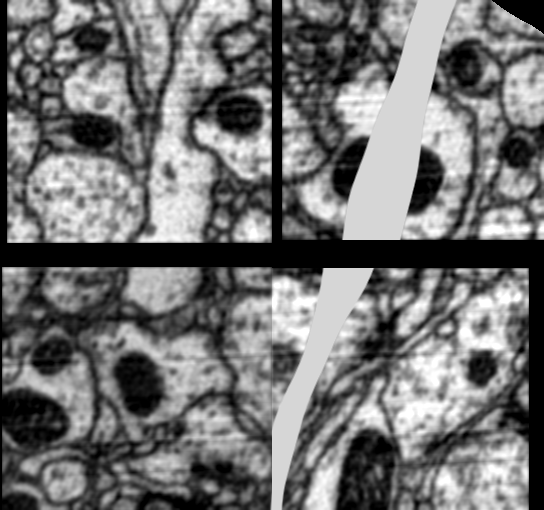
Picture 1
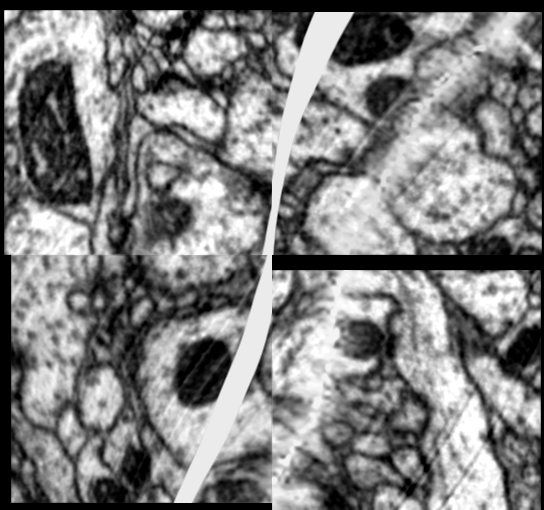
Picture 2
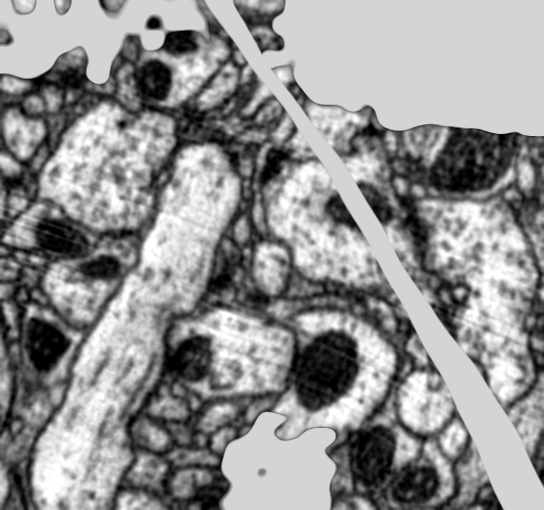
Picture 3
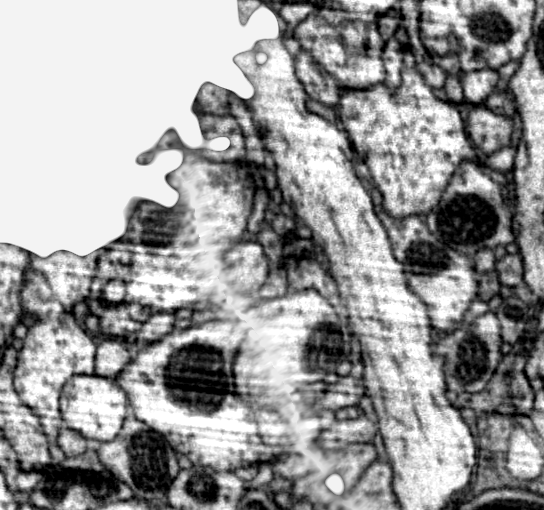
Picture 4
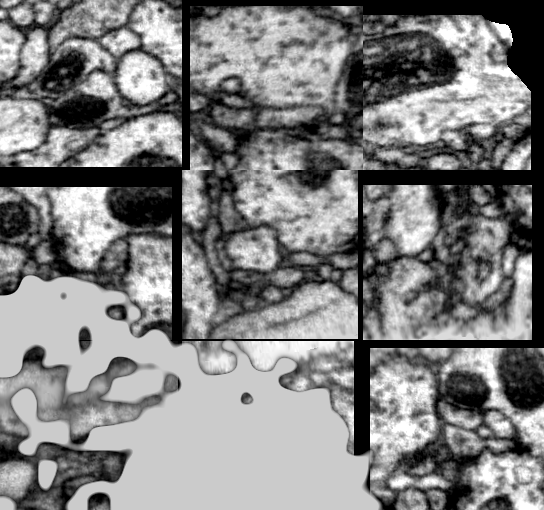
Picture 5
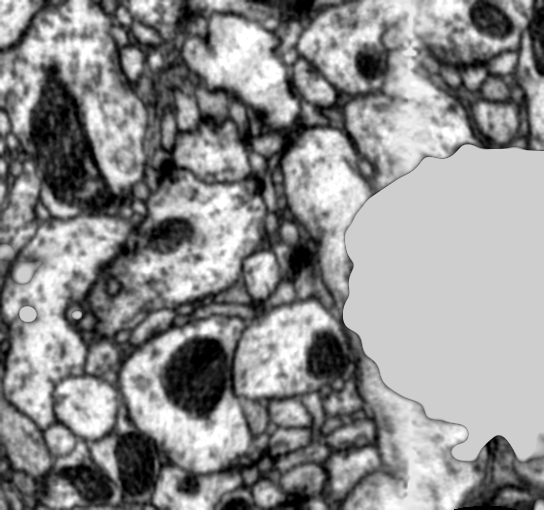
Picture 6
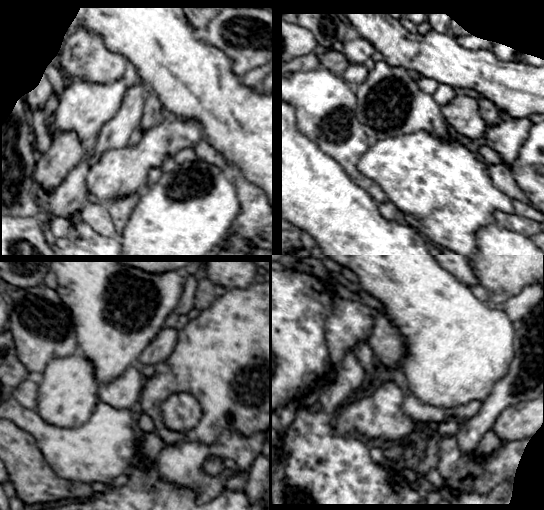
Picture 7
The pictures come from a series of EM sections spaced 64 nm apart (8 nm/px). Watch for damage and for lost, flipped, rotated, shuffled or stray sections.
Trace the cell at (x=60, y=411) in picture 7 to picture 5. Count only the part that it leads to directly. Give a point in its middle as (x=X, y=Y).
(x=140, y=78)

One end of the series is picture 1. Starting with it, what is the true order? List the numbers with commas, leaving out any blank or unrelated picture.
1, 2, 5, 3, 6, 4, 7

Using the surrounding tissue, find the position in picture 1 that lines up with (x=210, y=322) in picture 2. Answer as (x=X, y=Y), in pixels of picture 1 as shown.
(x=334, y=215)

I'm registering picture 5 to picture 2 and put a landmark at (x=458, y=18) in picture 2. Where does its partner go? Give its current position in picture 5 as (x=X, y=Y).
(x=540, y=448)

